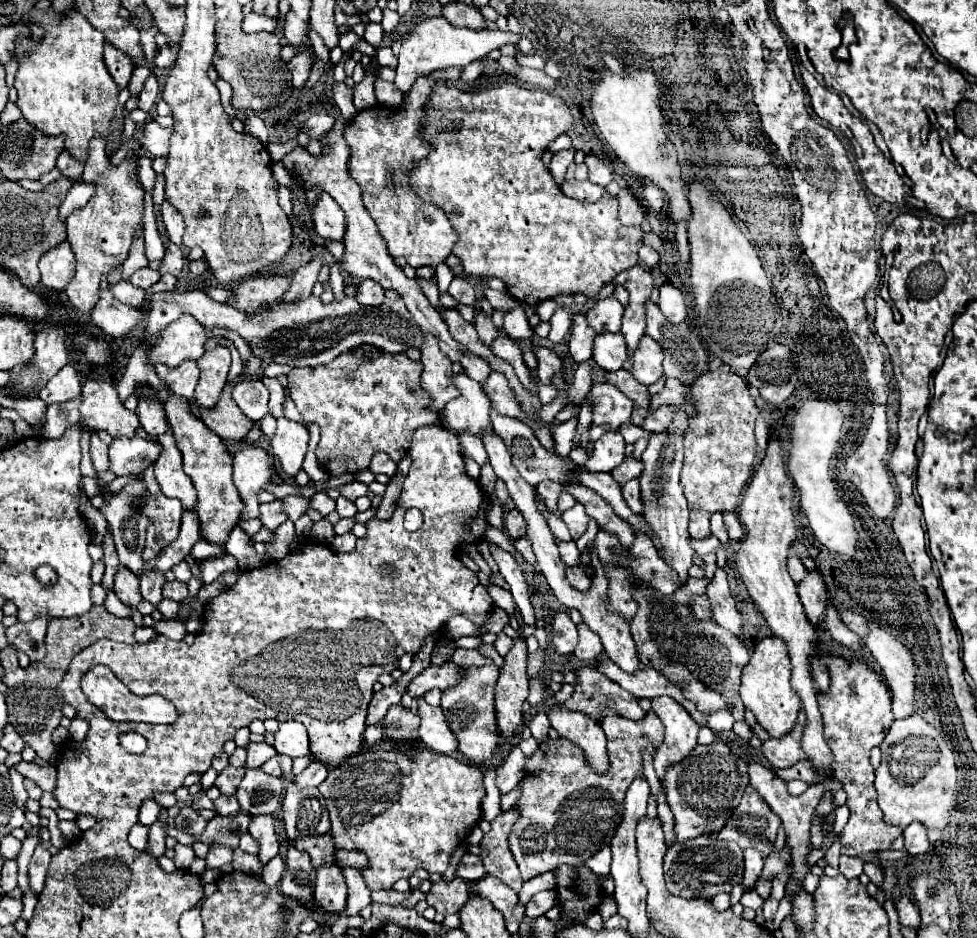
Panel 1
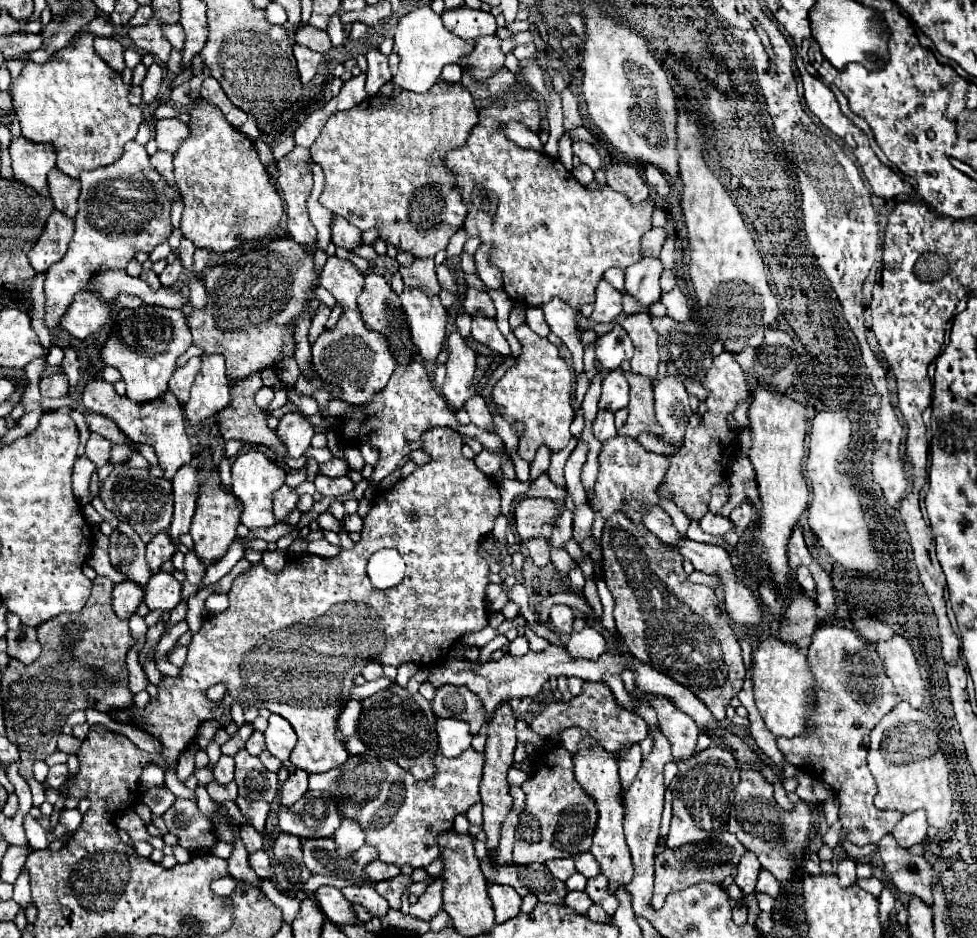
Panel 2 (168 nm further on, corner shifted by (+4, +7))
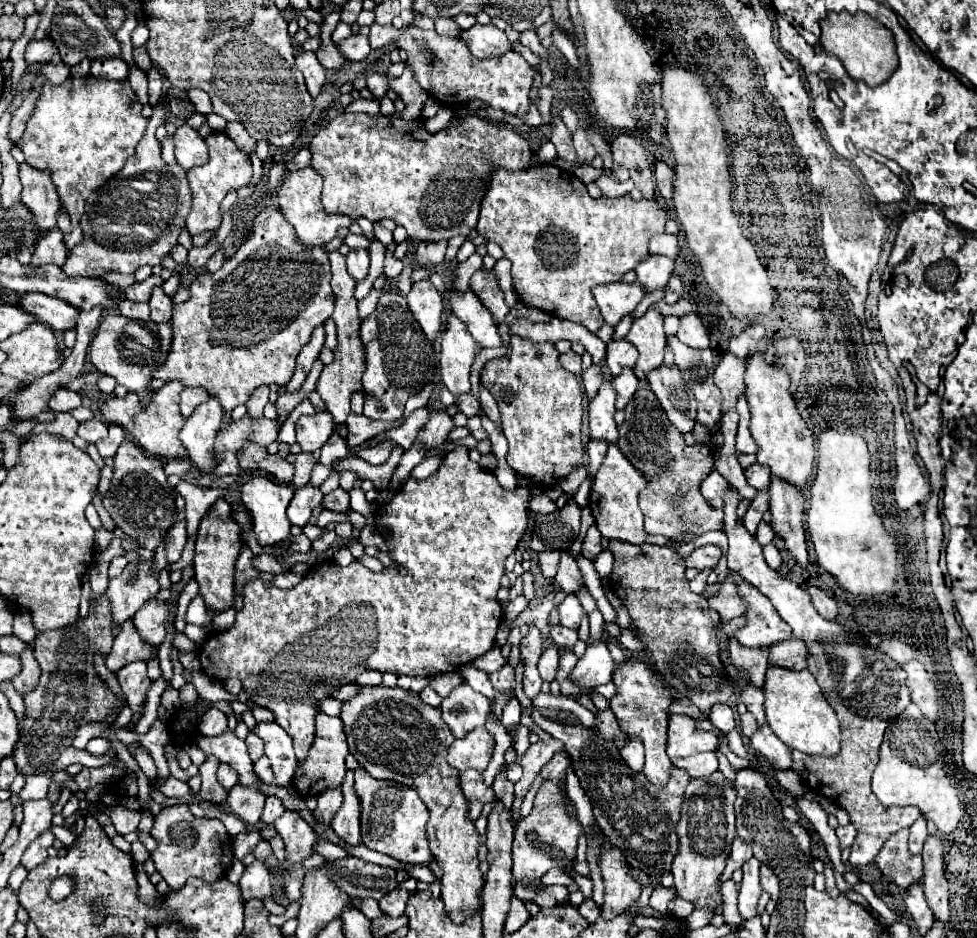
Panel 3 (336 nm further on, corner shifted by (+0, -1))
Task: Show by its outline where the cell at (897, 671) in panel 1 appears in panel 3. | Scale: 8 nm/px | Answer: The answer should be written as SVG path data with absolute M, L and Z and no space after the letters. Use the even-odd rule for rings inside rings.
M918 660L906 662L902 668L908 674L908 688L912 692L912 702L918 704L918 708L924 712L924 716L928 716L932 722L936 722L938 694L936 694L936 686L930 680L928 672L924 670L924 666Z

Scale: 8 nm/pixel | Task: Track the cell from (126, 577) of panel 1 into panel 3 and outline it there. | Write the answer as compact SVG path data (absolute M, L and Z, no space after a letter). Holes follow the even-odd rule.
M128 620L122 624L122 632L114 638L114 646L112 646L110 654L106 656L106 668L110 672L118 672L120 668L124 668L130 662L136 662L136 660L148 662L150 658L154 658L152 648L142 642L142 638L134 630L132 622Z

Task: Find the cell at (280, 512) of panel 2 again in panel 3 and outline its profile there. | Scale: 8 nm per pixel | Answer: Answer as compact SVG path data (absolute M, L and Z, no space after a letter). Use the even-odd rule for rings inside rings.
M304 486L304 488L298 488L296 492L294 492L294 498L292 498L292 502L290 502L290 506L288 506L288 518L290 518L290 522L294 524L294 526L304 526L304 522L308 522L308 518L310 518L310 514L312 514L312 510L316 508L316 506L320 506L320 502L322 502L322 492L320 492L320 488L314 488L314 486Z

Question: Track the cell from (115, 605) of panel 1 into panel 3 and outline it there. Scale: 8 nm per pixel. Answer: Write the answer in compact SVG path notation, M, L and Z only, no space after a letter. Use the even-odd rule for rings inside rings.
M132 662L128 666L124 666L118 672L118 682L124 690L124 696L128 700L128 706L132 708L132 720L126 726L126 730L134 730L138 718L140 718L140 710L142 710L142 702L146 700L146 692L150 688L150 678L146 674L146 664L144 662Z

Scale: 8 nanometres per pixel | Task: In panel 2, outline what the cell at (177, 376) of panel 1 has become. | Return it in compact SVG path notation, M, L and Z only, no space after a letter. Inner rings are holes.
M190 358L184 366L176 368L172 378L170 378L170 392L174 392L174 396L186 404L188 402L188 394L190 394L190 384L194 382L194 376L200 370L200 358Z

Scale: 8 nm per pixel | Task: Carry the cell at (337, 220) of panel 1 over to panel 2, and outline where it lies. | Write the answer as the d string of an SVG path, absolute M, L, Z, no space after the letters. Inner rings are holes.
M334 214L334 220L332 220L332 242L336 246L352 250L354 246L362 244L360 242L360 230L354 224L346 222L346 218Z

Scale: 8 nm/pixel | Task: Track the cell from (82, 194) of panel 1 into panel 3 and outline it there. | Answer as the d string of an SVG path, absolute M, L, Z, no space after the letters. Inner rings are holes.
M52 230L42 236L42 240L36 244L36 250L32 254L32 264L34 266L44 266L44 264L56 264L62 266L66 262L66 244L62 240L60 230Z

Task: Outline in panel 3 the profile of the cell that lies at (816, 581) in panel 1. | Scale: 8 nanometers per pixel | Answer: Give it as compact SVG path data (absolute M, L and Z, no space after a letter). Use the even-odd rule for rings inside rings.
M790 638L786 642L774 644L768 648L770 666L782 666L788 670L804 670L806 668L806 646L798 638Z

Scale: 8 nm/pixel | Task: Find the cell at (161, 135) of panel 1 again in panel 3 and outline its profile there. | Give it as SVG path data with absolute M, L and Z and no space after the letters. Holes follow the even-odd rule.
M188 124L180 126L174 134L176 142L176 160L182 168L194 168L208 162L208 146L198 130L190 128Z

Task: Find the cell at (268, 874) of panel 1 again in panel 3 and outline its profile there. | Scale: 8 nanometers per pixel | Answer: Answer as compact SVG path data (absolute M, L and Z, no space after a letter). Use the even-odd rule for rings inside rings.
M254 860L250 866L246 866L238 886L242 890L242 902L248 902L252 898L266 900L272 894L270 874L268 874L266 866L262 862L258 862L258 860Z

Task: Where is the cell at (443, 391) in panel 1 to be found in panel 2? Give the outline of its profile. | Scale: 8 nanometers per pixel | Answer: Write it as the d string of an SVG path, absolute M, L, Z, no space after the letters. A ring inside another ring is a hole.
M404 288L400 302L410 326L412 342L418 348L418 356L434 364L446 340L448 312L440 304L438 296L430 298L418 288Z

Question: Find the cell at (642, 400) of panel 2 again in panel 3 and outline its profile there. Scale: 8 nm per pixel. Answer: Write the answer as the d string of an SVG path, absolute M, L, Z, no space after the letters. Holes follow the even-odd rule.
M640 388L634 394L634 398L630 400L630 404L624 408L624 412L626 412L626 420L618 426L618 448L622 450L622 454L626 454L626 458L630 458L630 464L636 470L642 470L642 474L646 474L646 478L650 478L650 486L646 486L646 490L642 490L642 494L640 494L640 508L644 512L646 532L662 534L670 540L682 540L684 534L700 536L710 530L722 530L722 512L714 512L714 508L710 508L708 502L700 494L702 480L714 468L714 460L716 460L714 450L704 444L686 446L684 436L664 416L660 402L650 388Z

